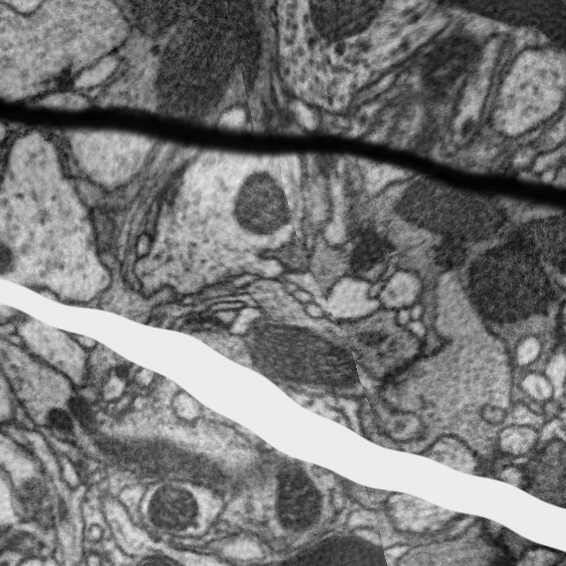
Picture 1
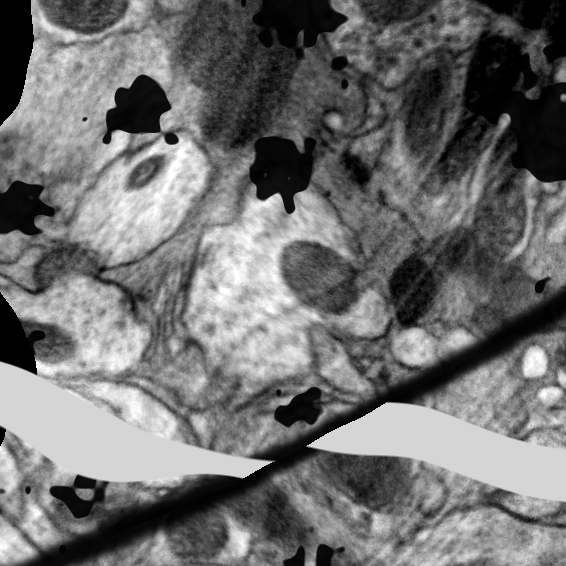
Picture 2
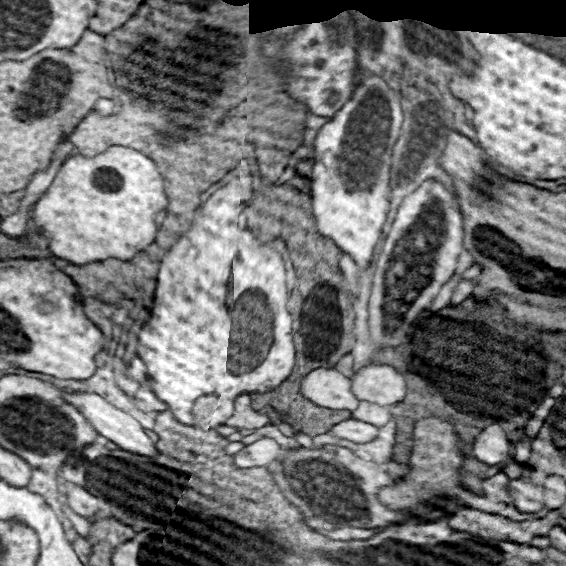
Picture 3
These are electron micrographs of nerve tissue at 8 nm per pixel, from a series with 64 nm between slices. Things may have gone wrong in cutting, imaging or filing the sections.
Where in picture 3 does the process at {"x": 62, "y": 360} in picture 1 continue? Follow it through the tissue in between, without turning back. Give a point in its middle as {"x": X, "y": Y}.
{"x": 111, "y": 423}

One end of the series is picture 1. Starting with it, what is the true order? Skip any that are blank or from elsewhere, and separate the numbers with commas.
1, 2, 3

